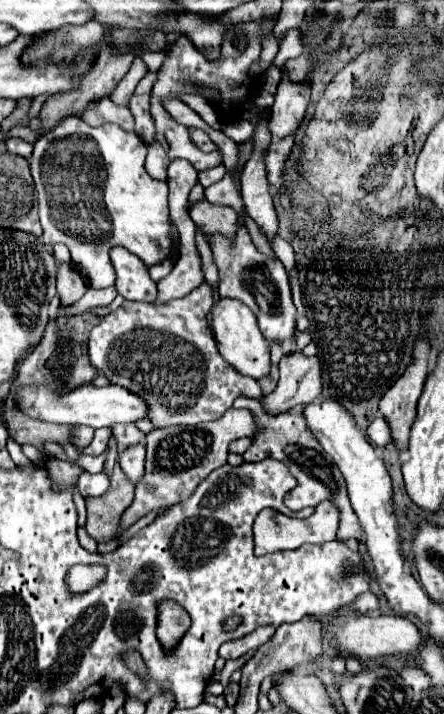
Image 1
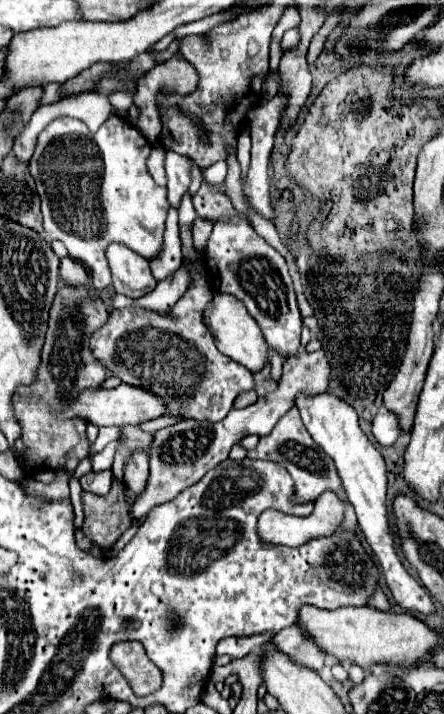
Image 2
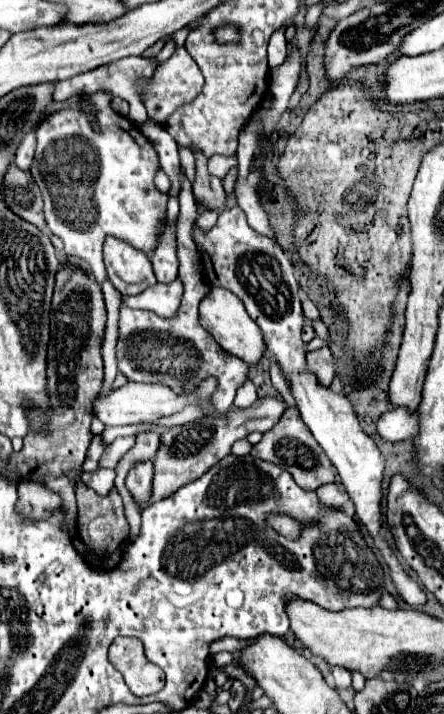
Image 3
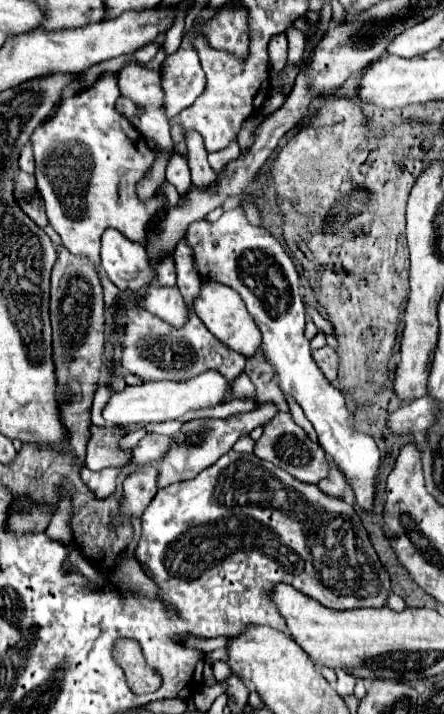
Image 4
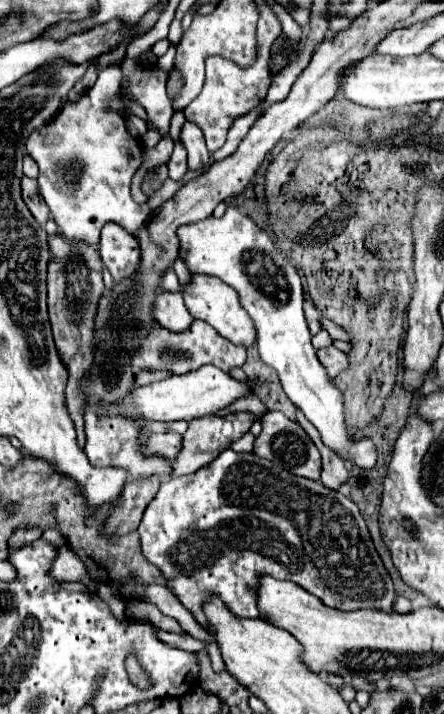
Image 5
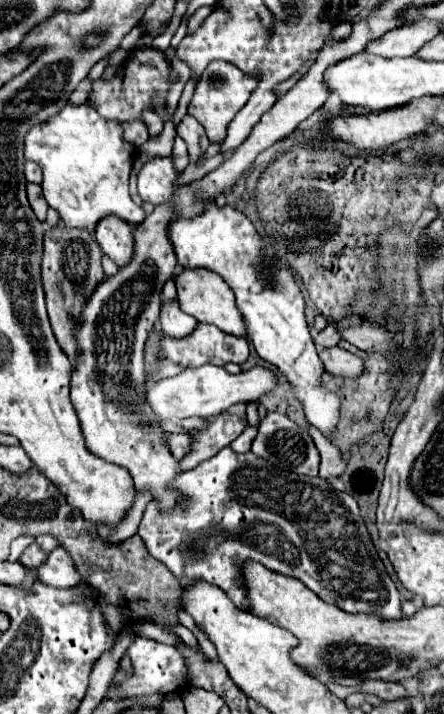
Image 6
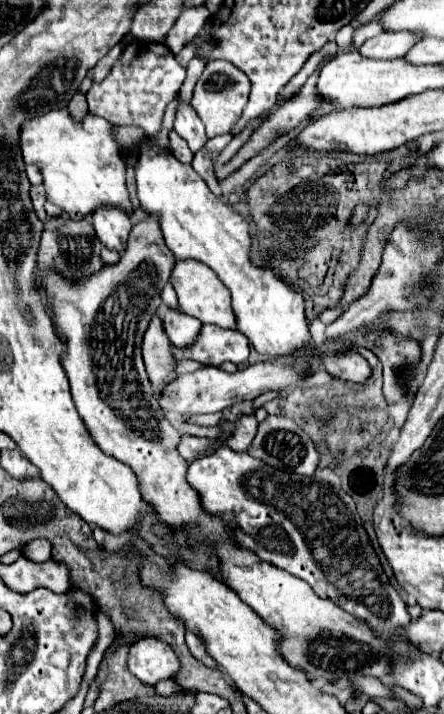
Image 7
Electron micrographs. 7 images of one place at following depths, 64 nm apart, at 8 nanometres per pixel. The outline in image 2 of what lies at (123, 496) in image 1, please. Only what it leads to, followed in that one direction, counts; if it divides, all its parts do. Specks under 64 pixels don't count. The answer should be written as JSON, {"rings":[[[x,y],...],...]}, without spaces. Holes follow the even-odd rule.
{"rings":[[[112,482],[112,490],[106,496],[96,496],[92,492],[82,492],[84,504],[84,524],[82,532],[102,550],[108,550],[130,526],[128,506],[120,482]]]}

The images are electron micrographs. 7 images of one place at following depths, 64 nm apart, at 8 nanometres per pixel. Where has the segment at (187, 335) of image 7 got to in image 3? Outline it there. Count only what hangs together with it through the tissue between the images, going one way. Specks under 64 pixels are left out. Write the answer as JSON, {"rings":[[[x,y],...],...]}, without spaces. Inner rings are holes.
{"rings":[[[174,280],[172,284],[154,284],[140,292],[140,296],[124,298],[126,306],[150,310],[160,318],[174,318],[178,314],[180,300],[182,300],[180,280]]]}

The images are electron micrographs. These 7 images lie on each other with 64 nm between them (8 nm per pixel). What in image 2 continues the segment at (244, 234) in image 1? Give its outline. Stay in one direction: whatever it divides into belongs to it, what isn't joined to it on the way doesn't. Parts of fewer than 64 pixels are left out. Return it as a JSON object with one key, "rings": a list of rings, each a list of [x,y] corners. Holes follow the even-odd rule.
{"rings":[[[242,212],[220,218],[214,224],[212,236],[208,238],[204,250],[204,258],[212,286],[236,296],[248,308],[250,316],[258,322],[266,344],[282,358],[298,356],[302,316],[298,310],[288,264],[280,252],[276,252],[264,238],[254,232]]]}

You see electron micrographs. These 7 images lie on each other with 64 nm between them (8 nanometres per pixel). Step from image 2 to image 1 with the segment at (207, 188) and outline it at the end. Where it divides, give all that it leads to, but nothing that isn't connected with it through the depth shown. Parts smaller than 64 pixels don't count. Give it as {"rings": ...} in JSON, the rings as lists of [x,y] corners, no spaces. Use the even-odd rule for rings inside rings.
{"rings":[[[206,198],[194,202],[190,206],[190,218],[196,226],[200,226],[208,236],[220,232],[224,236],[234,236],[238,228],[238,212],[230,206],[212,204]]]}

